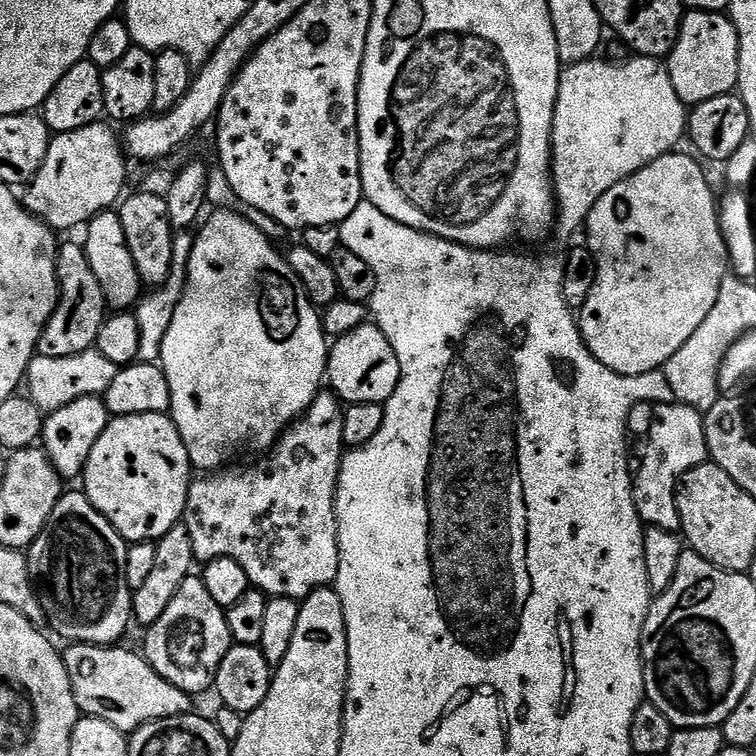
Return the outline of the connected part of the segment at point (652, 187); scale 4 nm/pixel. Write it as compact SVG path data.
M673 150L667 156L650 162L630 178L618 182L618 186L614 186L614 190L606 190L606 194L602 194L602 198L598 198L594 210L590 210L586 221L586 233L588 232L586 246L596 259L596 285L590 298L586 298L584 307L579 309L580 333L590 354L594 354L594 358L598 358L598 362L602 362L602 366L623 376L637 376L663 369L670 354L675 354L686 343L686 338L690 338L690 334L694 334L694 330L698 330L698 326L702 326L706 314L710 314L714 302L718 302L720 287L726 275L726 265L729 263L728 247L724 245L724 239L720 233L718 200L717 197L712 197L712 188L708 185L707 174L704 173L703 166L705 167L705 165L695 155L692 156L683 156L680 150Z

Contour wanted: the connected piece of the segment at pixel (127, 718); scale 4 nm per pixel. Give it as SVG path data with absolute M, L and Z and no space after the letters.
M69 643L63 649L74 698L84 716L102 718L120 732L131 734L151 720L186 716L193 711L193 697L189 693L166 682L139 651L127 652L120 647L124 646Z

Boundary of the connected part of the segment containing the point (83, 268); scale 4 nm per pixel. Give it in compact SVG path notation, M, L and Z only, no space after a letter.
M79 243L59 245L56 280L60 284L56 308L40 336L36 351L46 358L70 358L74 354L89 351L95 345L98 330L102 330L106 305L102 286L98 286L98 278L94 278L94 270L90 270L90 262Z

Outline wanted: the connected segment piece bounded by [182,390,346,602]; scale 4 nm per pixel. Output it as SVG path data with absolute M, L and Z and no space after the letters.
M321 390L314 398L314 402L305 410L304 415L295 424L289 424L284 435L277 440L276 445L267 454L261 455L257 464L252 464L249 468L236 468L228 466L223 470L217 470L211 474L201 475L193 479L188 486L188 497L182 522L186 530L190 530L190 542L194 546L194 554L197 561L207 562L214 558L234 558L242 570L246 570L246 578L251 587L258 589L265 596L281 596L290 598L297 602L303 602L305 598L314 590L335 585L338 574L338 558L340 557L340 547L338 546L338 530L336 529L336 483L340 473L340 461L344 458L346 445L342 438L342 422L344 421L344 408L339 396L328 390Z

